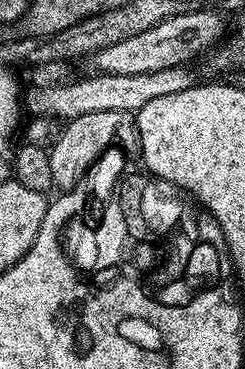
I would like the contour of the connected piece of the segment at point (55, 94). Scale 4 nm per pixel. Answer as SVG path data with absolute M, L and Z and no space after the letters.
M186 66L166 67L163 71L153 71L147 75L92 75L86 81L75 81L71 85L49 85L46 89L28 90L27 109L37 117L58 117L61 123L74 121L81 115L91 115L101 111L115 111L116 113L136 114L138 109L147 107L151 99L160 99L163 95L176 95L179 91L187 91L195 84L195 77L189 74L190 70Z

